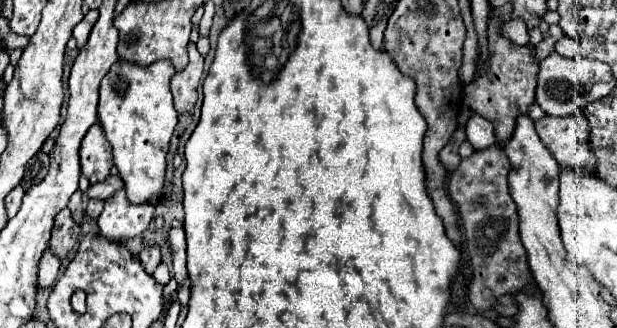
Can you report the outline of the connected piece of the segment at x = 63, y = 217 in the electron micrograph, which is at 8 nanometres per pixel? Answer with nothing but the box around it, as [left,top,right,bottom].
[49,209,79,257]

